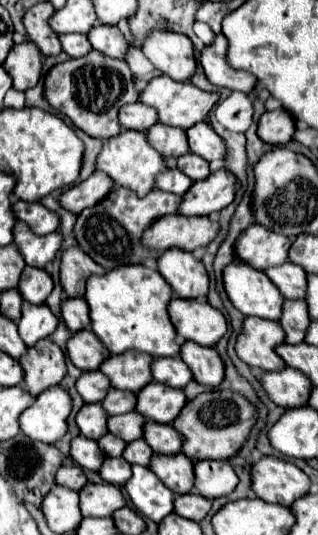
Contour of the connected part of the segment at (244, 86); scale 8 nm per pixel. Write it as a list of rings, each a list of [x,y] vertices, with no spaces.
[[[218,34],[214,42],[200,52],[200,64],[204,68],[206,78],[214,86],[224,86],[248,94],[256,86],[256,78],[248,72],[236,72],[228,68],[224,62],[224,54],[226,54],[226,38]]]

